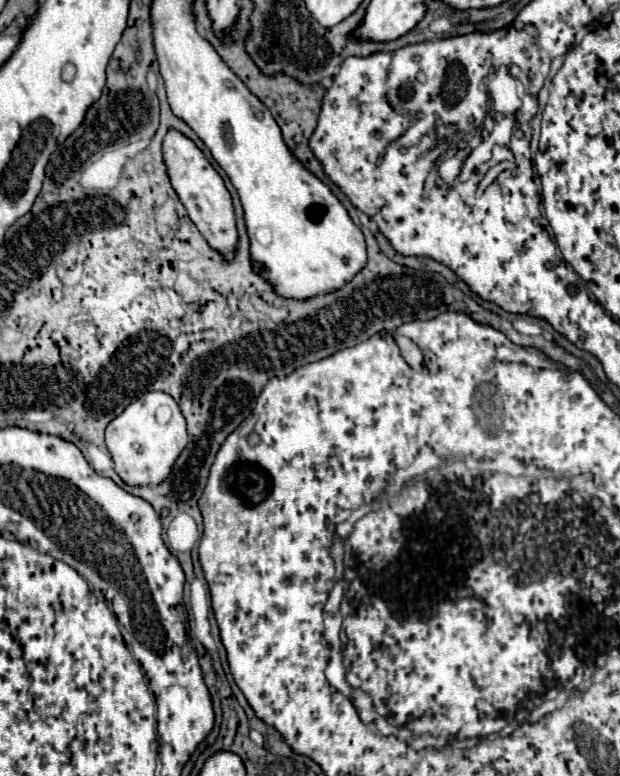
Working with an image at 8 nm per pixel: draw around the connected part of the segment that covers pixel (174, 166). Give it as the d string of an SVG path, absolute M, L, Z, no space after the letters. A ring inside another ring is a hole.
M170 130L166 134L164 144L162 144L162 152L164 152L166 166L168 166L170 182L172 182L174 190L176 190L176 194L180 196L184 208L188 210L190 220L196 224L196 228L206 238L206 242L226 262L234 260L240 236L238 236L238 228L236 228L236 216L234 216L234 208L232 208L232 198L230 198L230 192L226 190L222 178L212 168L212 164L204 158L204 154L196 148L196 144L192 140L188 140L184 134L176 132L176 130Z

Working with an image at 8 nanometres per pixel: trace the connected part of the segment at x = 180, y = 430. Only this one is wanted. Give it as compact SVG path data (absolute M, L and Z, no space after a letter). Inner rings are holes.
M146 392L118 414L106 428L106 446L114 460L114 470L130 486L156 486L172 470L176 456L188 444L186 420L176 400L166 392Z

